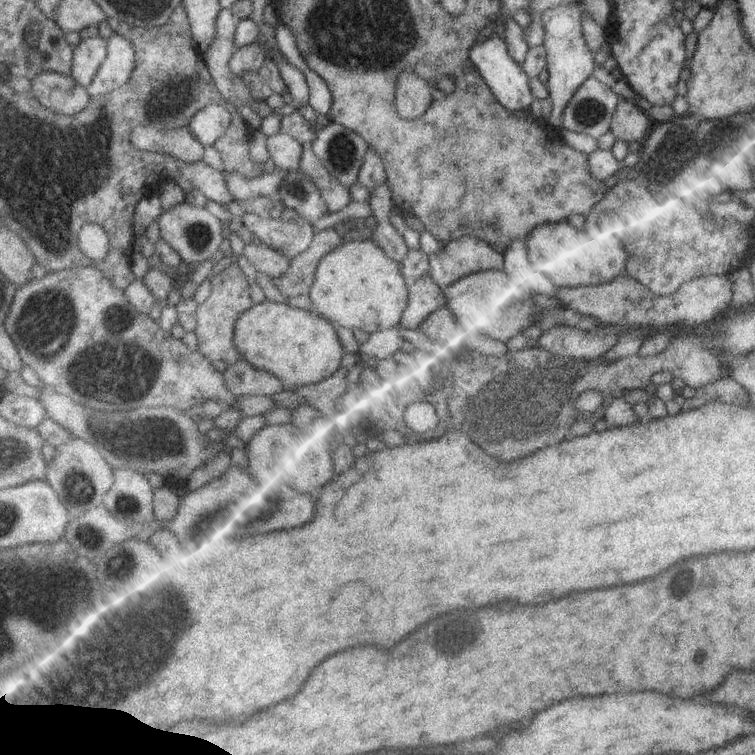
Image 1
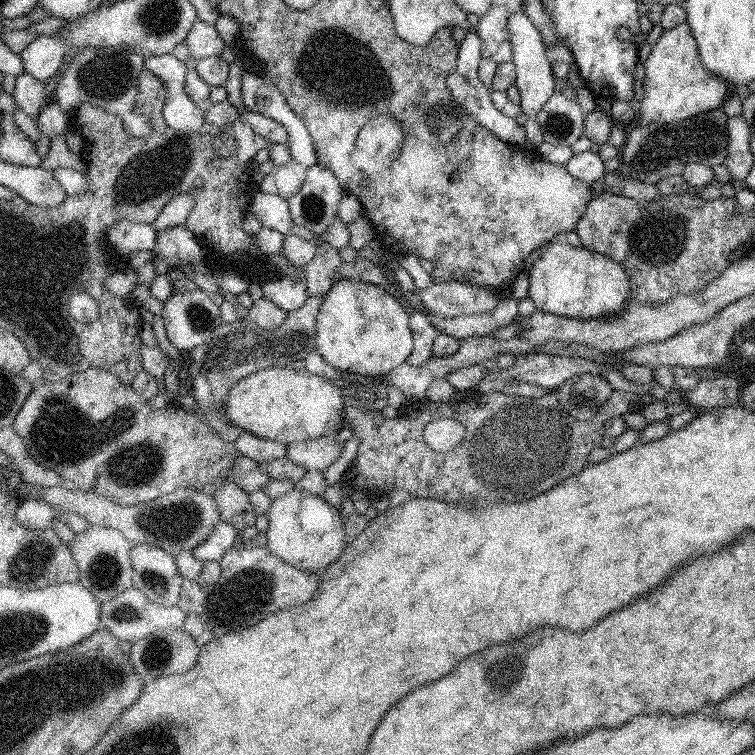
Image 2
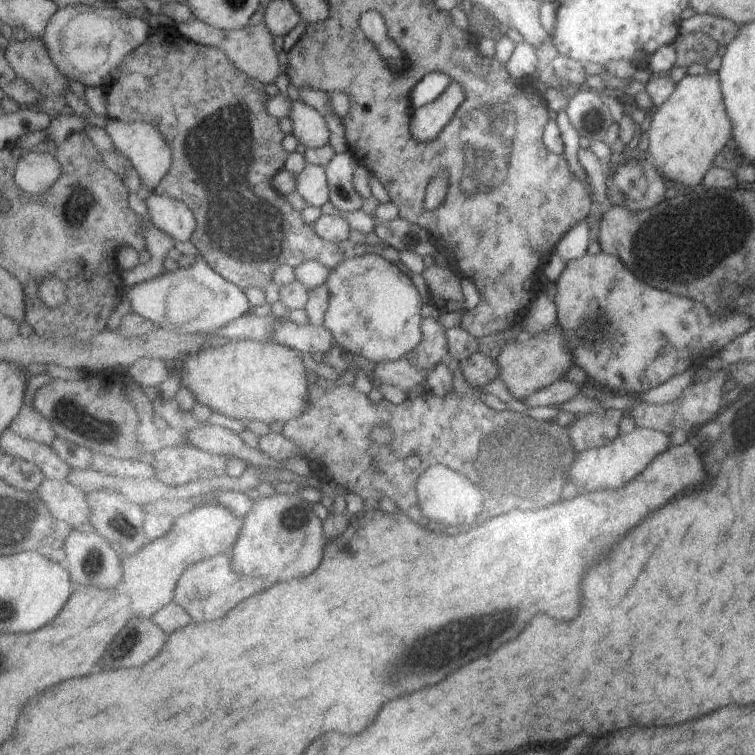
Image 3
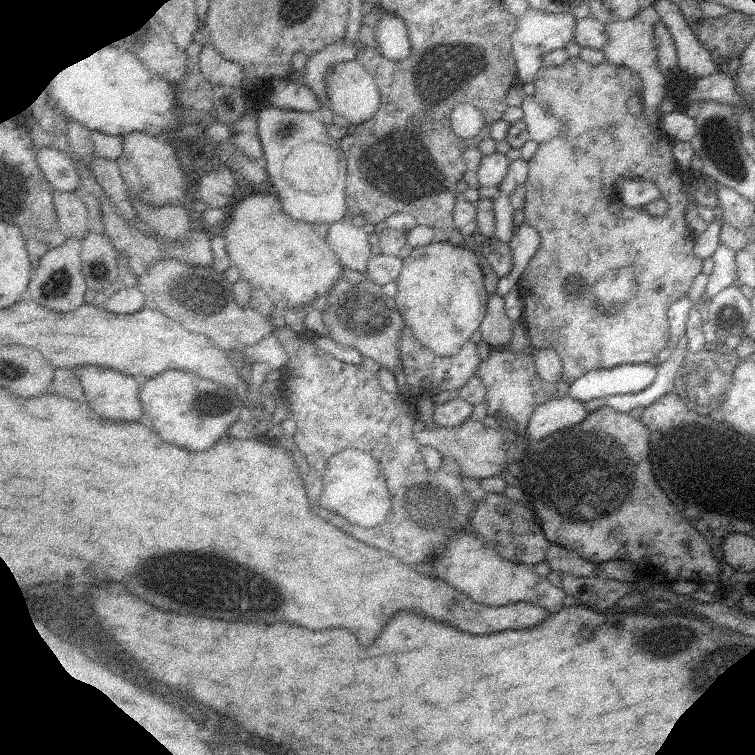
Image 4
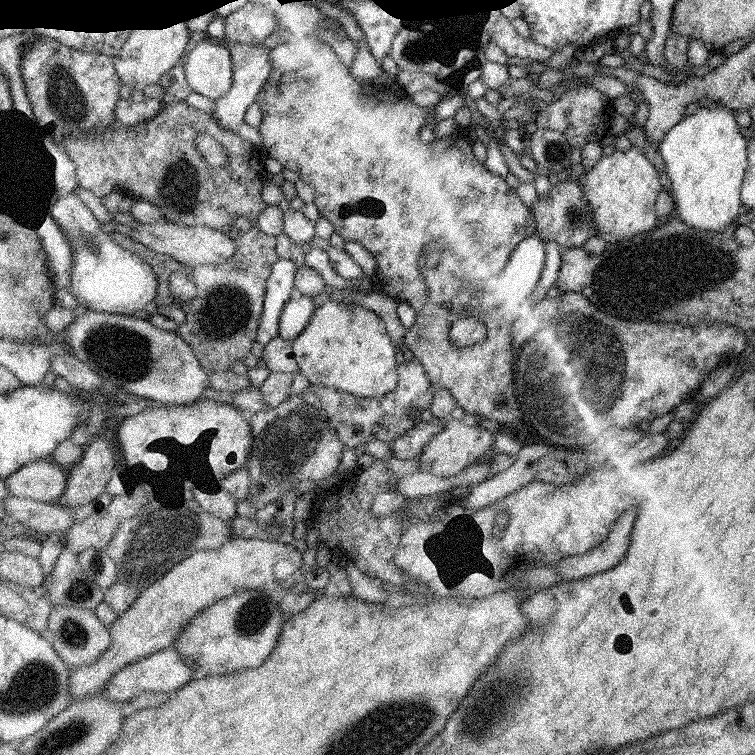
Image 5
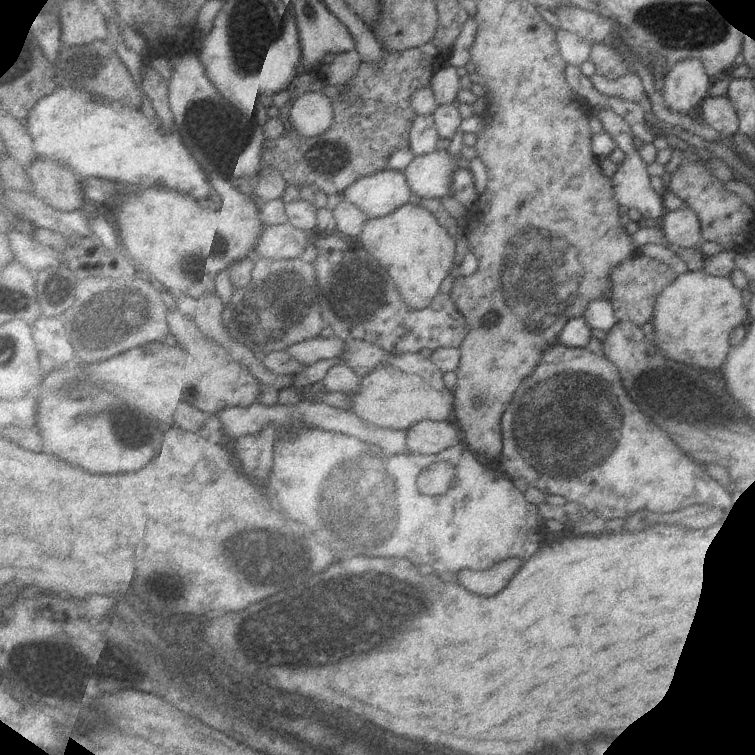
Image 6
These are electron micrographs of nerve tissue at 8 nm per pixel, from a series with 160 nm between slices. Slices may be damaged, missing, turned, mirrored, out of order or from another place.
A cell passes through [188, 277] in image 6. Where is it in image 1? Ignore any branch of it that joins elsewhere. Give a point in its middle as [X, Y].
[300, 346]

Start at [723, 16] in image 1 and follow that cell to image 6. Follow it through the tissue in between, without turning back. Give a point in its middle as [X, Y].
[695, 319]

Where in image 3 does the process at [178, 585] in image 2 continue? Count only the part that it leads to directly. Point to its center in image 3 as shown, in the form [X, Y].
[113, 516]

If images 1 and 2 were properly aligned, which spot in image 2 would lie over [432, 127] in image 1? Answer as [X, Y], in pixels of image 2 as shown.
[409, 166]

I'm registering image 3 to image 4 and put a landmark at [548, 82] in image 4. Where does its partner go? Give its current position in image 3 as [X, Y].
[301, 74]

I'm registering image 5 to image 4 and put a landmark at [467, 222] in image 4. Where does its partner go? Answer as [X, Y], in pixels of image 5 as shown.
[313, 287]

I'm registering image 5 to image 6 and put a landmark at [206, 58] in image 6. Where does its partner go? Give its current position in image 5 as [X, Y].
[61, 289]

